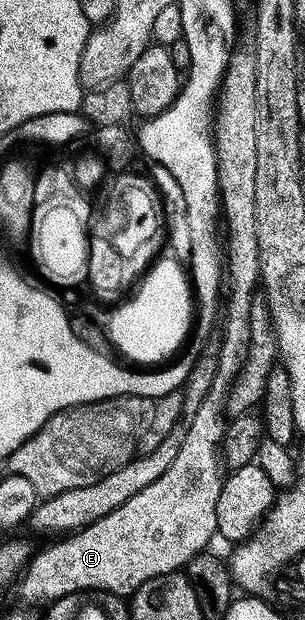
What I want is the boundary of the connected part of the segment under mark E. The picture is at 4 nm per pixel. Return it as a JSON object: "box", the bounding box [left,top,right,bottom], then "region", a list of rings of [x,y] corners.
{"box":[18,50,260,603],"region":[[[233,50],[228,57],[228,67],[224,70],[224,79],[214,99],[214,122],[210,134],[216,149],[216,181],[222,223],[228,226],[228,255],[226,251],[226,295],[228,291],[228,313],[224,317],[224,340],[220,343],[220,351],[216,355],[216,376],[214,385],[210,385],[210,393],[202,405],[198,405],[198,413],[188,424],[186,441],[182,441],[182,450],[170,469],[158,477],[142,493],[134,493],[130,501],[118,505],[114,513],[106,513],[98,521],[88,527],[82,527],[63,536],[61,543],[52,543],[42,551],[37,550],[28,560],[18,579],[20,595],[28,603],[36,603],[39,599],[55,601],[73,593],[107,593],[121,597],[131,596],[133,591],[146,581],[157,579],[160,575],[170,575],[184,569],[195,555],[201,554],[204,547],[217,534],[216,510],[218,509],[218,493],[222,482],[222,460],[220,444],[224,442],[226,412],[224,400],[228,397],[228,388],[232,386],[244,358],[248,352],[250,337],[250,305],[258,291],[260,282],[260,262],[258,261],[258,225],[254,209],[254,185],[258,177],[258,149],[254,149],[254,121],[256,120],[256,66],[251,50]]]}

